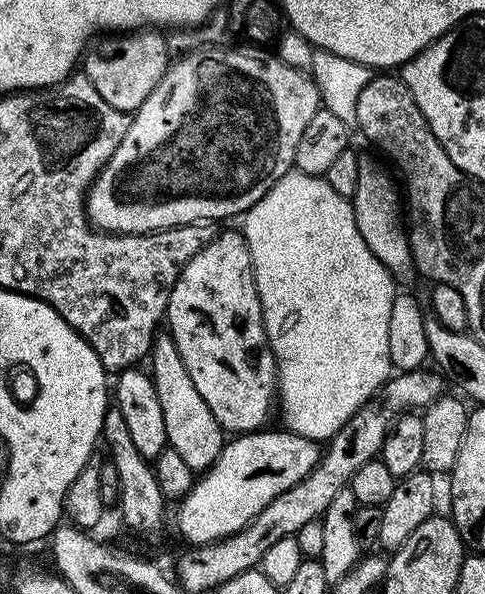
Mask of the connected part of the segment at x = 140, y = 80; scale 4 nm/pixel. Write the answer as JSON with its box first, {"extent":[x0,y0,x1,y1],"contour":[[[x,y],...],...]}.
{"extent":[84,28,171,115],"contour":[[[143,28],[99,37],[84,55],[84,73],[96,91],[100,92],[105,103],[125,114],[133,115],[140,104],[144,104],[144,100],[152,96],[152,88],[160,84],[171,61],[166,34],[154,28]]]}

